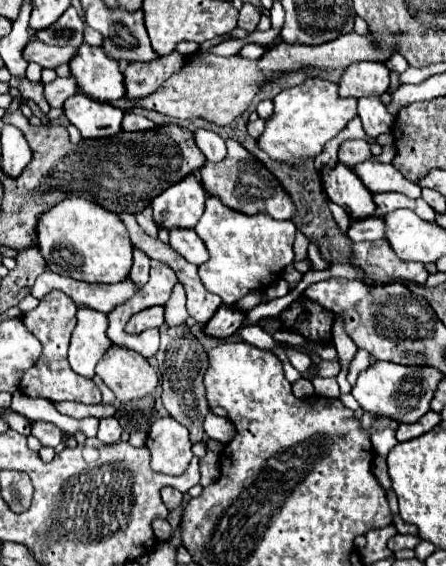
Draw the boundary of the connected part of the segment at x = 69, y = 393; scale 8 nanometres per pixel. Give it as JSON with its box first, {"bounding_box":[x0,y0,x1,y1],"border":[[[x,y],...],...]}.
{"bounding_box":[21,291,101,405],"border":[[[53,291],[33,311],[23,315],[25,327],[43,345],[43,353],[41,353],[39,361],[31,369],[27,369],[27,373],[21,379],[21,391],[25,395],[43,397],[51,403],[57,403],[57,401],[79,401],[79,403],[87,403],[87,405],[101,403],[101,391],[97,389],[97,385],[91,379],[85,379],[85,377],[77,375],[69,367],[69,361],[67,361],[67,349],[69,349],[71,333],[77,325],[75,313],[77,313],[77,307],[65,293]]]}

